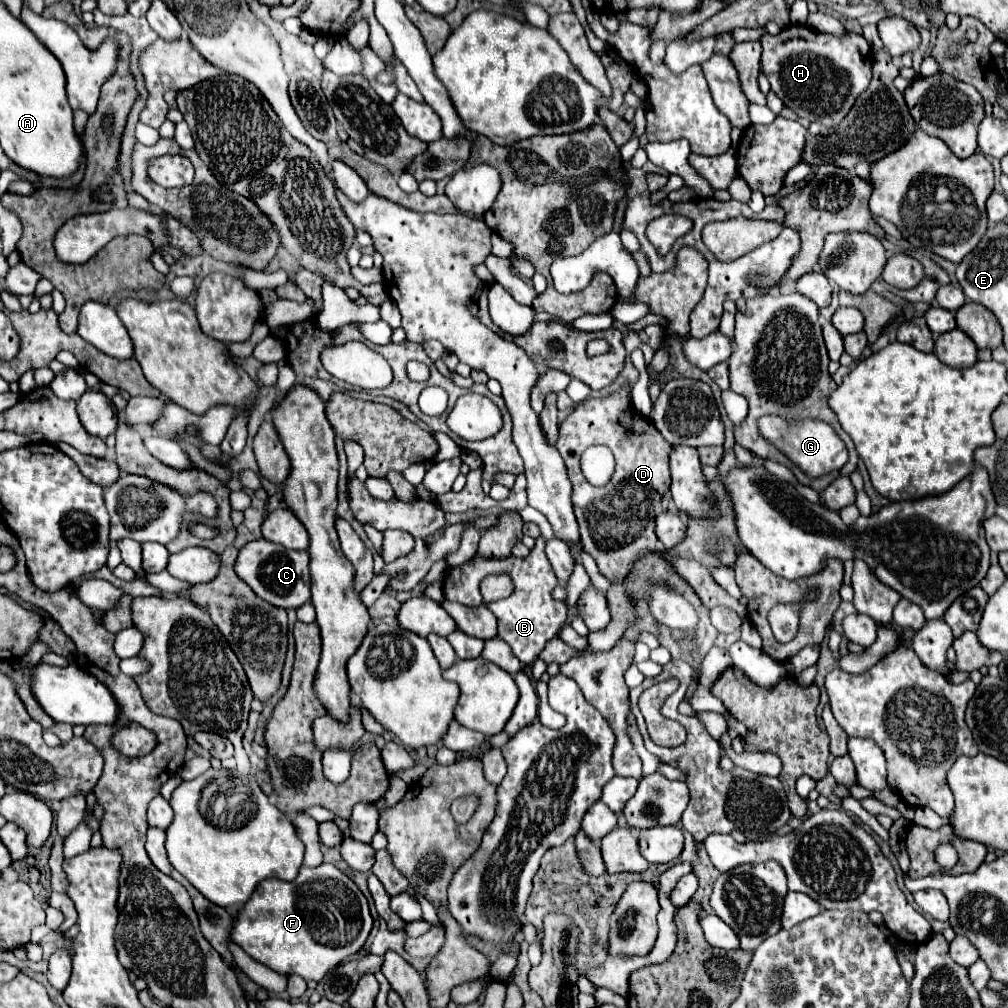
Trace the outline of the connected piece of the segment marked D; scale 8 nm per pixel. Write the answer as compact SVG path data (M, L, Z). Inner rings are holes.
M619 390L607 398L589 398L577 404L577 408L559 426L555 448L561 452L573 482L573 508L579 524L581 546L593 556L601 574L609 582L619 584L623 576L633 570L639 556L645 556L649 550L659 546L655 536L655 506L659 506L663 492L669 490L671 444L655 432L655 426L647 418L633 412L629 394ZM595 444L605 444L615 456L617 466L611 488L591 486L581 472L581 454Z

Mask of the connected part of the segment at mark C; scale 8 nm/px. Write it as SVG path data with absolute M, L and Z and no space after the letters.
M265 538L253 540L239 550L239 558L235 562L237 576L249 584L255 594L279 608L299 608L311 600L311 578L309 578L309 554L299 550L287 550L279 544L273 544Z

